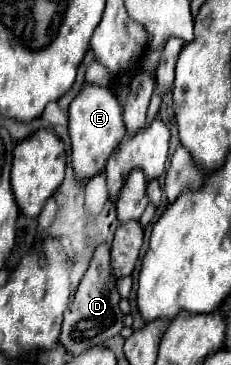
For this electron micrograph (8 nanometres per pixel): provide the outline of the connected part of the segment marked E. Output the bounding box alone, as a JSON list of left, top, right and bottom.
[68,82,127,178]

